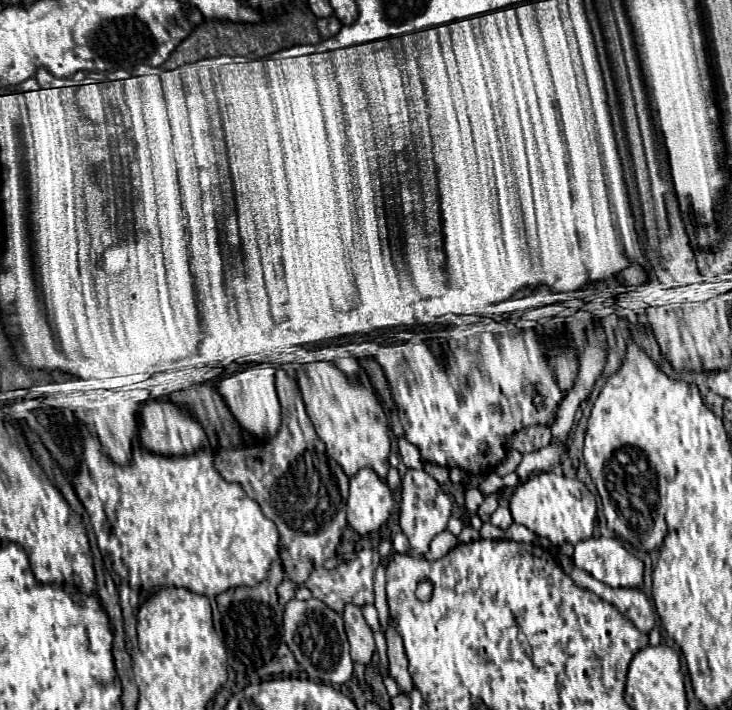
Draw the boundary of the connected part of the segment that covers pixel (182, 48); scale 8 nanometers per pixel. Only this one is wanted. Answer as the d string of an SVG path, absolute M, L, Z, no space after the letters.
M305 1L303 11L297 11L297 19L291 15L291 19L287 17L287 23L281 23L281 21L231 23L231 21L207 19L205 23L195 27L187 39L181 41L181 45L171 53L171 57L161 65L161 69L177 69L187 63L195 63L209 57L221 57L221 55L241 55L247 59L261 59L281 49L289 49L293 45L317 45L319 41L321 41L321 35L317 31L317 17L311 13Z

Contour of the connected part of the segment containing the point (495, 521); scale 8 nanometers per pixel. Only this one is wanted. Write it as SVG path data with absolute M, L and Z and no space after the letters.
M499 507L493 515L491 515L491 525L499 527L499 529L507 529L513 523L513 517L509 513L509 507Z

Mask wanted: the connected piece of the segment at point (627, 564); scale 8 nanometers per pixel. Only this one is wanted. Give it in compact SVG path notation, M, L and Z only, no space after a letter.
M591 537L575 545L573 563L609 587L641 587L645 565L617 537Z

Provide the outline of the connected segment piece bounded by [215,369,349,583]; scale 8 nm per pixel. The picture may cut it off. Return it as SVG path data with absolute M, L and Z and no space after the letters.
M277 369L275 375L275 385L277 385L277 393L279 399L283 401L283 423L279 433L265 441L265 443L257 443L257 445L247 445L247 447L231 447L225 451L217 451L215 453L215 467L217 471L227 479L227 481L235 481L241 483L243 491L255 499L263 513L277 525L279 535L283 539L283 565L285 565L285 573L295 581L301 583L305 581L305 577L309 575L309 569L313 565L313 559L325 567L337 567L339 564L339 556L337 555L337 545L343 537L343 529L347 527L347 519L345 519L345 503L343 497L347 497L347 489L349 489L349 481L339 481L339 473L331 473L331 465L327 465L327 455L325 455L325 443L317 437L307 413L305 413L305 405L297 387L297 381L291 379L283 369Z

